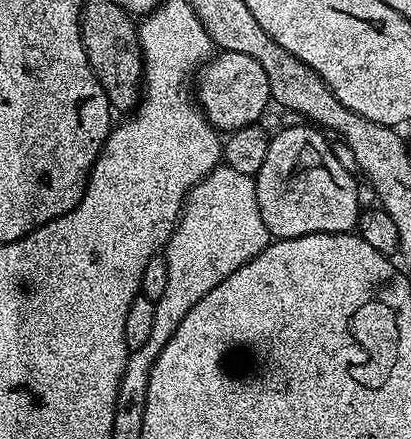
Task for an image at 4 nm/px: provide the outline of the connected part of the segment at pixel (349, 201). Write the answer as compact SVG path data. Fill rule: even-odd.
M301 125L271 137L266 160L255 174L262 222L273 239L352 232L362 211L356 180L334 154L324 134L313 125Z

